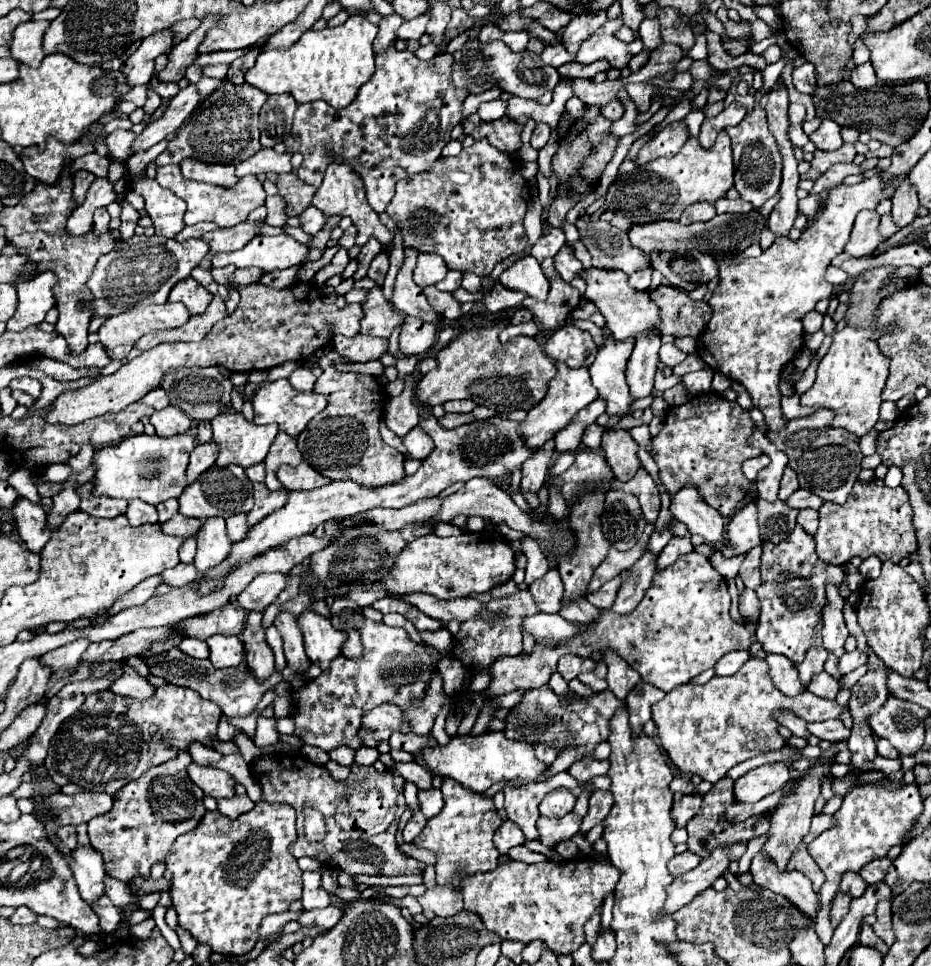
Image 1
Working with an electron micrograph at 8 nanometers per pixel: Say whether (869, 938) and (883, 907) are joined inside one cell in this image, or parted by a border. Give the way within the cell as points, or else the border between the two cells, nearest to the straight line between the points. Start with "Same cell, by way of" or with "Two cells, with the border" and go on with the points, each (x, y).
Two cells, with the border (873, 926), (876, 936), (879, 936), (889, 947)

